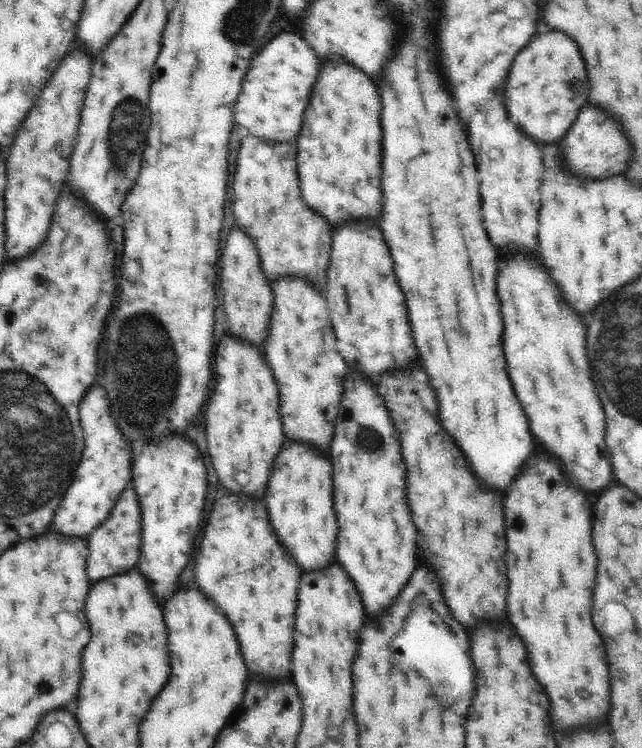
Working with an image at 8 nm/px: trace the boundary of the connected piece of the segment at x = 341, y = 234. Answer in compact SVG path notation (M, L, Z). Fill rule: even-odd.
M366 220L364 224L340 224L340 228L336 228L334 232L336 234L332 238L332 258L326 274L328 284L324 296L328 298L328 312L332 312L332 336L336 336L336 352L340 352L340 360L356 358L358 370L366 372L370 378L392 368L410 366L412 362L416 362L418 352L412 340L404 294L398 286L394 262L380 228L374 222Z

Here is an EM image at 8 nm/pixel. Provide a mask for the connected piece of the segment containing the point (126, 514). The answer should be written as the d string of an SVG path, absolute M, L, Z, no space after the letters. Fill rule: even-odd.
M132 485L120 493L110 516L88 538L90 538L90 556L86 572L92 578L92 582L98 582L114 574L124 574L138 564L142 542L142 512Z

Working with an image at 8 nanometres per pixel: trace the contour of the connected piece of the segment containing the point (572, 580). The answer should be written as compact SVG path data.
M538 452L532 456L532 460L528 460L526 468L520 472L520 476L514 480L514 484L510 484L508 492L506 492L506 500L504 500L504 514L506 514L506 540L508 540L508 554L506 554L506 562L508 562L508 578L510 578L510 586L508 586L508 618L514 624L516 632L520 634L522 642L526 644L528 656L530 658L530 666L534 676L540 680L540 684L544 686L546 694L550 696L552 708L550 708L550 716L552 716L552 726L554 730L562 732L566 728L578 728L578 726L586 726L592 728L594 724L602 722L604 716L610 710L610 676L608 676L608 660L606 660L606 648L604 642L600 638L600 634L596 632L594 624L592 624L592 596L594 596L594 584L596 584L596 552L592 546L592 506L588 502L588 494L580 488L576 488L562 470L560 460L552 460L552 456L548 456L548 452Z

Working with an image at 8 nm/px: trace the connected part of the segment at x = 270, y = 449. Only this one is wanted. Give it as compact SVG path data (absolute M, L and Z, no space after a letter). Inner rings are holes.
M234 336L222 338L214 356L216 386L212 400L206 406L206 438L210 458L220 476L220 484L230 492L260 496L270 480L270 464L284 444L278 386L264 352L236 340ZM236 480L248 480L244 486Z

